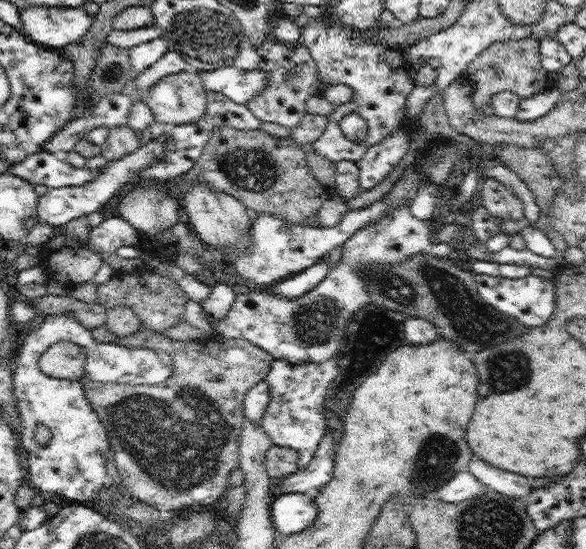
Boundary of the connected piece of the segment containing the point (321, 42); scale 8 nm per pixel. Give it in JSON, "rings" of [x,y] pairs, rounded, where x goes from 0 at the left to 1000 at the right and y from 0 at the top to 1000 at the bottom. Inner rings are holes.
{"rings":[[[529,33],[526,44],[514,51],[512,73],[539,111],[546,149],[592,153],[604,166],[601,184],[572,191],[570,204],[558,211],[553,240],[532,260],[539,281],[563,295],[597,291],[609,297],[631,266],[647,264],[676,231],[695,224],[691,189],[708,158],[705,142],[698,138],[696,113],[684,89],[660,77],[645,80],[626,73],[631,53],[637,51],[614,55],[599,46],[578,47],[553,33]],[[597,204],[609,204],[626,222],[628,240],[619,259],[596,255],[580,235],[580,219]]]}

